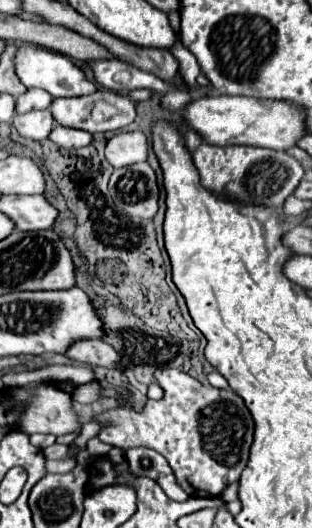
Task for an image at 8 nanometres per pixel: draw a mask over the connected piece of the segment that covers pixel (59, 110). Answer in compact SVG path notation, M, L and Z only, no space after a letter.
M149 89L131 91L127 97L119 95L119 93L113 93L113 91L95 91L93 95L85 95L85 97L55 99L49 109L53 113L53 119L59 125L73 127L73 129L83 129L83 131L89 131L89 133L97 133L97 131L113 131L113 129L121 129L121 127L129 125L135 119L135 103L151 99L151 97L153 97L153 91L149 91Z

